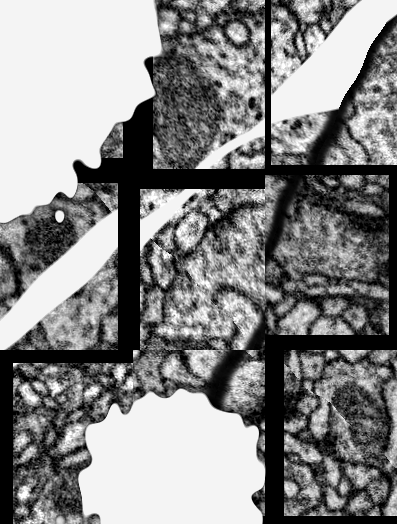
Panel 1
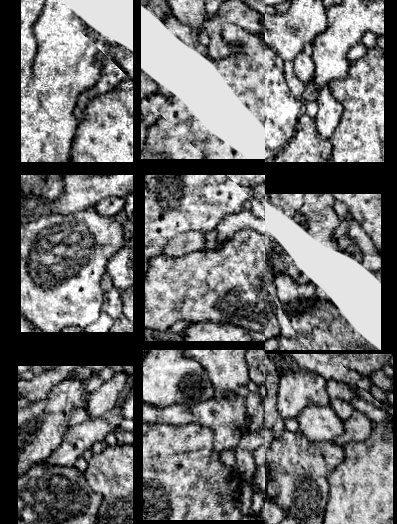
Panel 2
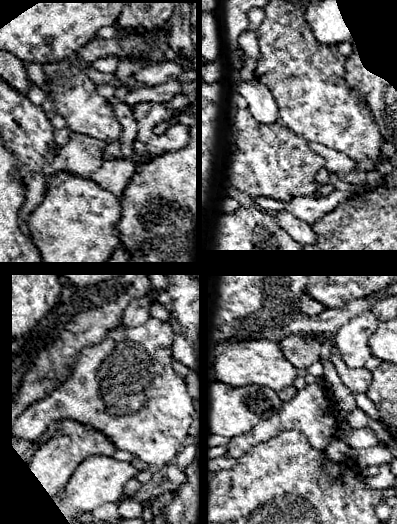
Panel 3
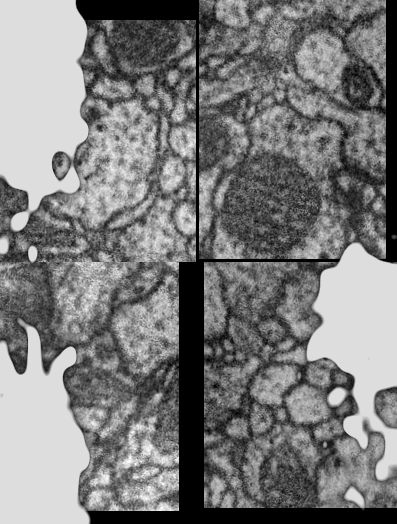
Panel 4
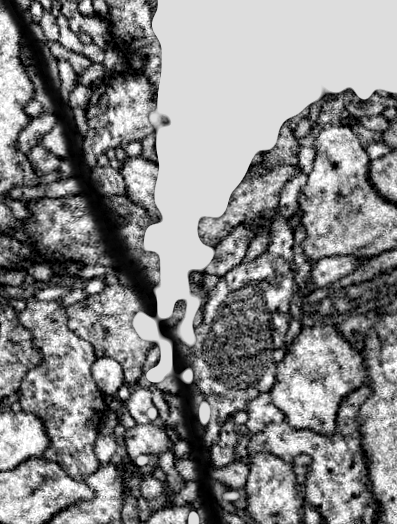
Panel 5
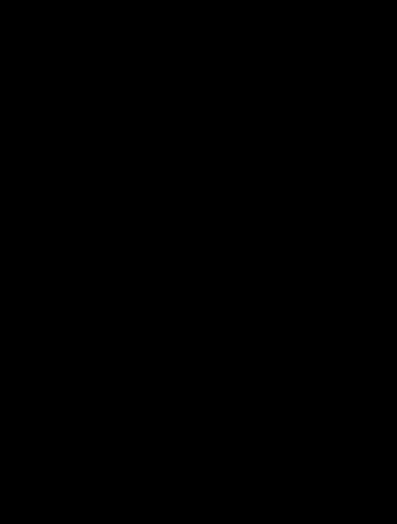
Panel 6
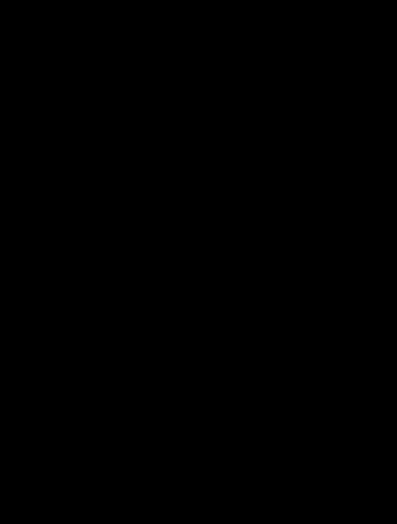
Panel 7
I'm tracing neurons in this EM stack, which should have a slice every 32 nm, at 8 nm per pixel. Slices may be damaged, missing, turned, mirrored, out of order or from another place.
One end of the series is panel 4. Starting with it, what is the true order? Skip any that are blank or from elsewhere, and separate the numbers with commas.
4, 5, 1, 3, 2

